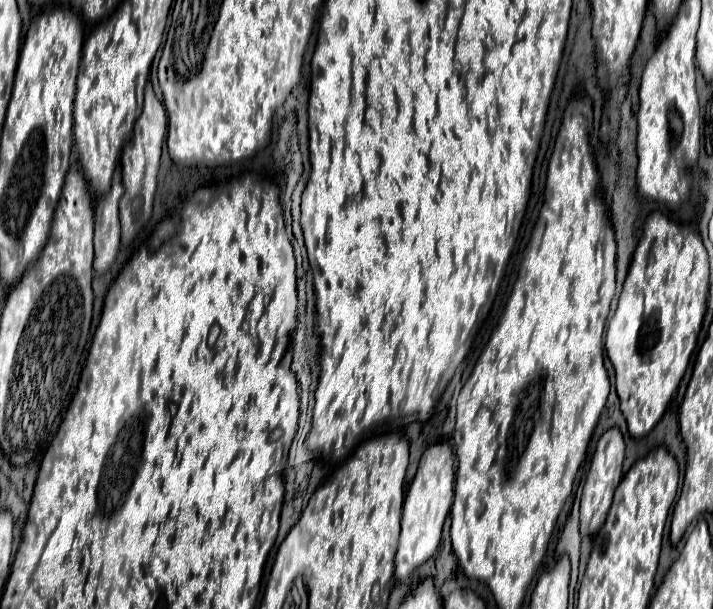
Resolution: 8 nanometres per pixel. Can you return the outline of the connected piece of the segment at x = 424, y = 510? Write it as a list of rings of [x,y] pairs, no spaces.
[[[439,442],[429,446],[419,462],[417,474],[407,490],[403,502],[403,518],[401,518],[401,534],[399,534],[399,548],[395,556],[395,578],[407,580],[409,574],[427,562],[441,540],[441,526],[449,514],[453,504],[453,486],[455,486],[455,458],[453,450],[447,442]]]

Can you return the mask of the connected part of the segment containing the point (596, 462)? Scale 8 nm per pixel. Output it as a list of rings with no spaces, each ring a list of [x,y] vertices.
[[[609,428],[597,442],[595,454],[591,458],[591,466],[587,472],[587,482],[583,486],[583,496],[581,496],[581,534],[595,534],[609,512],[611,500],[613,500],[613,492],[617,488],[617,484],[621,482],[621,466],[623,466],[623,454],[625,454],[625,444],[623,444],[623,436],[617,428]]]

